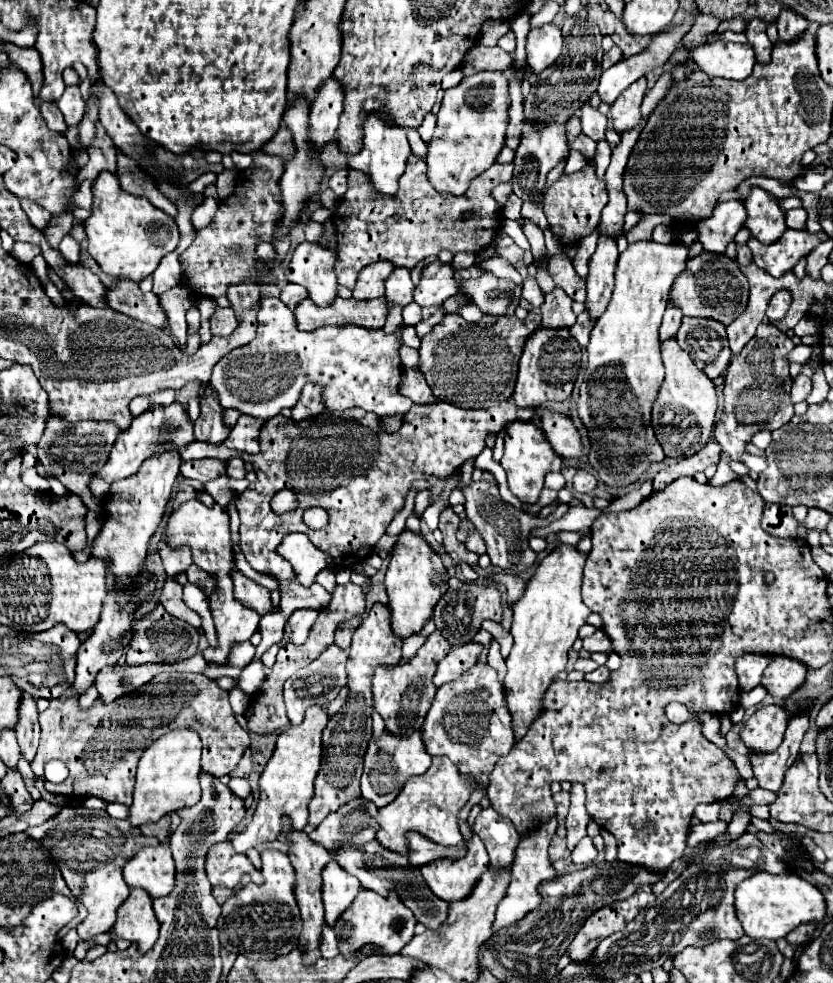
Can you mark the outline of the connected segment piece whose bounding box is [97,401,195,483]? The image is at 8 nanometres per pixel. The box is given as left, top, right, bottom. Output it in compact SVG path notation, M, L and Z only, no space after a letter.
M175 401L167 407L153 407L145 413L141 413L139 417L135 417L131 427L117 437L117 441L113 443L111 455L109 455L105 467L97 473L97 477L105 479L107 483L131 477L139 471L139 467L143 465L143 461L147 457L153 457L153 455L159 455L159 453L165 453L165 451L183 449L193 441L195 441L193 421L189 419L189 415L187 415L187 411L181 403Z

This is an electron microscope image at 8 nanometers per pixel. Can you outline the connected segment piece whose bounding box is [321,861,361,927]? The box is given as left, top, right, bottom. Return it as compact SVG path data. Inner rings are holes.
M329 861L323 871L323 905L325 905L325 923L327 925L335 925L335 921L339 919L339 913L343 913L343 909L347 909L347 905L351 905L351 901L357 897L357 893L361 891L359 881L355 881L355 877L347 875L335 861Z

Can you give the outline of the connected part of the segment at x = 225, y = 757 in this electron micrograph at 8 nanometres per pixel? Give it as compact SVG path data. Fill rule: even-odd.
M181 673L177 679L167 677L165 681L161 677L155 677L153 681L145 683L141 689L137 689L125 697L119 697L109 705L101 705L101 701L95 701L95 705L85 711L79 709L75 693L71 693L71 689L67 689L63 693L63 697L53 699L51 705L39 715L39 723L41 723L41 741L39 741L37 755L31 761L33 773L41 777L45 763L51 759L59 759L69 767L69 777L63 783L45 781L45 789L49 793L77 797L77 799L81 799L85 795L87 797L95 795L95 797L105 799L107 803L123 803L123 805L131 805L133 787L135 787L135 769L137 769L137 761L139 761L143 749L147 749L147 745L151 745L151 741L155 741L155 737L161 737L163 733L169 733L171 729L193 727L199 731L201 741L203 741L201 769L215 777L229 775L235 769L235 765L239 763L247 745L251 743L249 733L245 729L241 729L241 725L233 717L233 709L229 705L227 691L219 689L215 681L211 681L199 673Z

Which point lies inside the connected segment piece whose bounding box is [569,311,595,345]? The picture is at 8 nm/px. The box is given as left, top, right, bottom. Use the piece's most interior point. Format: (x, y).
(583, 325)

